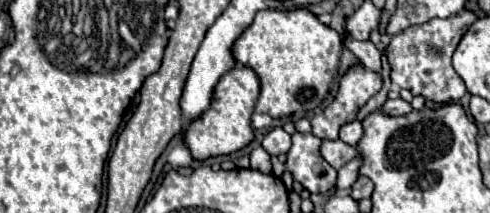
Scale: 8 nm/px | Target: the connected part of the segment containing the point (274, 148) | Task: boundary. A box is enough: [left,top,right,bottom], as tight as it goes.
[263,128,291,156]

